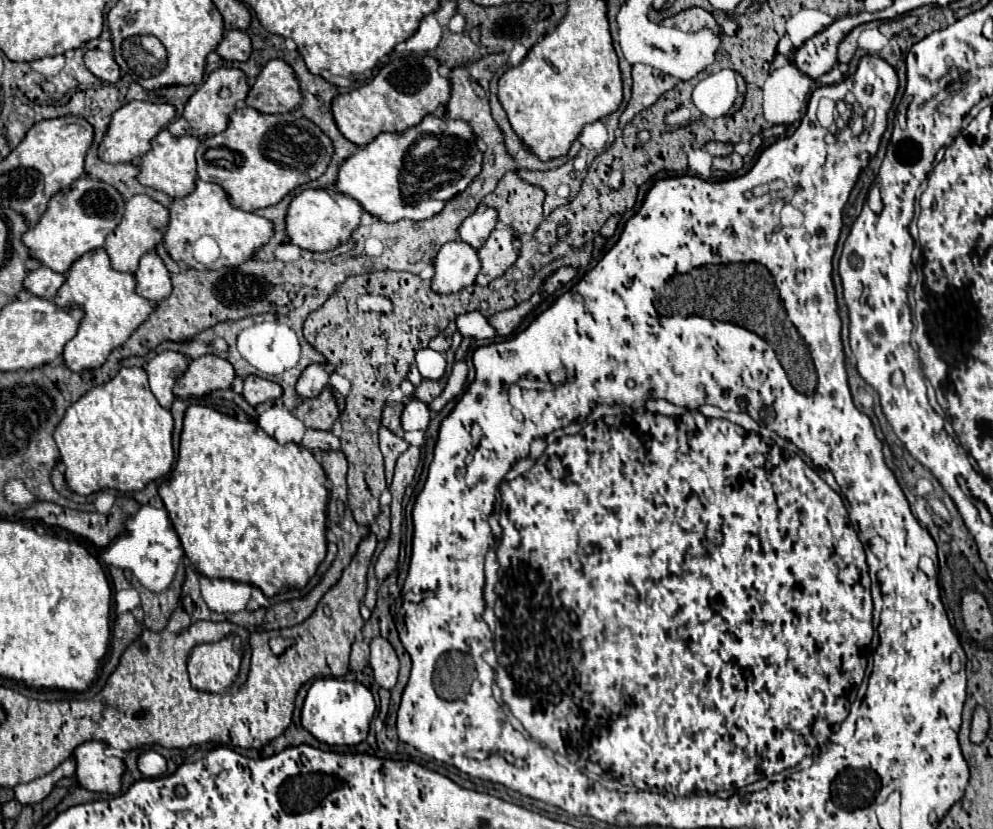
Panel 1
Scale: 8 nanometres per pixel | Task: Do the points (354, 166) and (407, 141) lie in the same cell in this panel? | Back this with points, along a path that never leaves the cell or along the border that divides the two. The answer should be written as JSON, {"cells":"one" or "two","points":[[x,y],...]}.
{"cells":"one","points":[[359,164]]}

